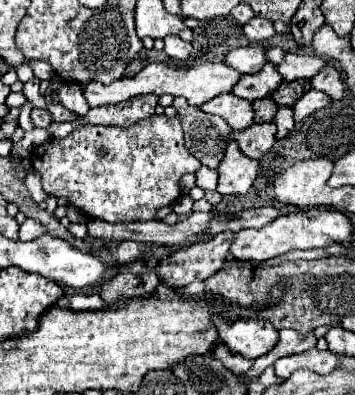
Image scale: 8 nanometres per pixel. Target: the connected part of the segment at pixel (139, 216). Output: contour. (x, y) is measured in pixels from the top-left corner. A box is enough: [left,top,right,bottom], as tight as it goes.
[31,115,201,223]

